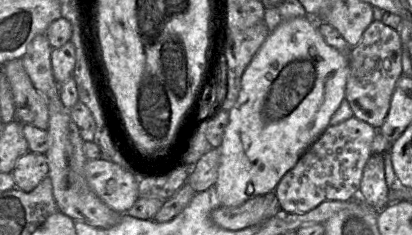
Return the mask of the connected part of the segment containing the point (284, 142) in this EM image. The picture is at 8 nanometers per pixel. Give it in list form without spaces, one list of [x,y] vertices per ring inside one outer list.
[[[316,17],[293,18],[282,22],[274,31],[272,31],[264,41],[258,52],[255,54],[241,79],[241,89],[236,103],[229,111],[229,123],[225,129],[221,146],[217,148],[220,153],[220,163],[218,176],[214,188],[216,198],[220,206],[235,207],[246,201],[274,192],[282,177],[292,169],[304,152],[319,138],[324,130],[329,127],[329,121],[332,115],[345,99],[345,89],[349,74],[348,56],[339,52],[326,43],[323,36],[318,30]]]

